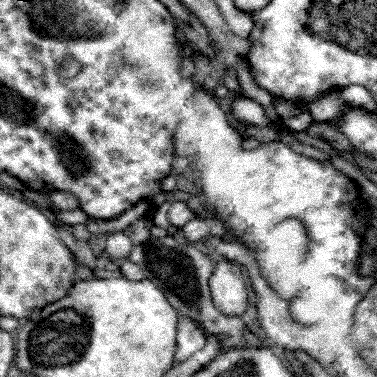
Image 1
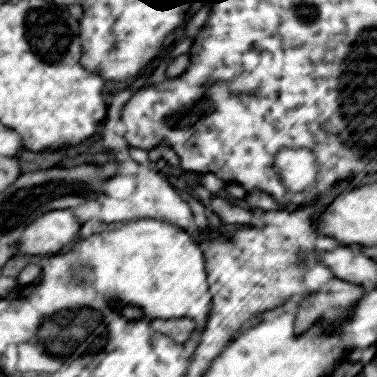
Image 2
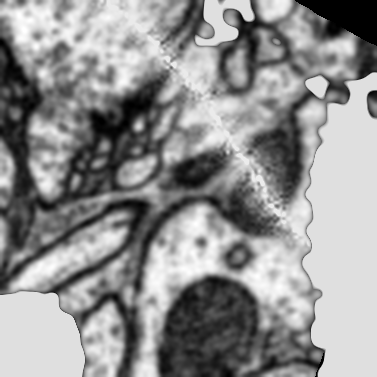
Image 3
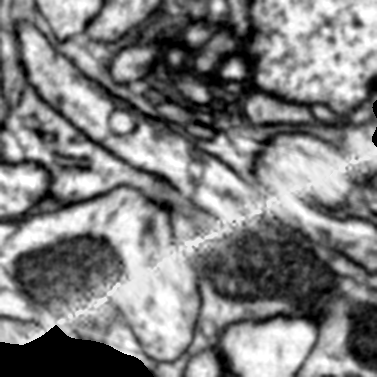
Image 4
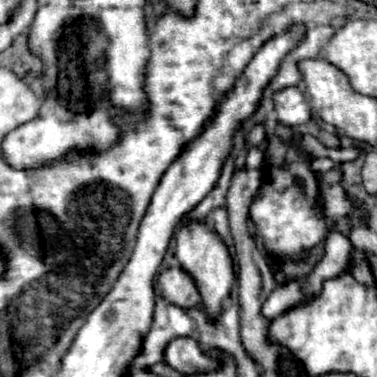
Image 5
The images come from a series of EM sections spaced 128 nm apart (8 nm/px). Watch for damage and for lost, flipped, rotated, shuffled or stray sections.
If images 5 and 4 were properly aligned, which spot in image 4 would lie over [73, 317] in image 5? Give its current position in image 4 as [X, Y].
[347, 283]

